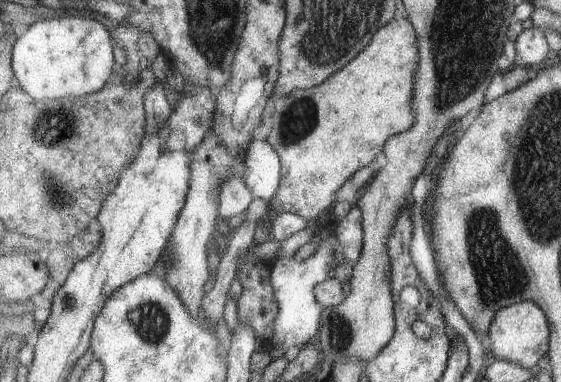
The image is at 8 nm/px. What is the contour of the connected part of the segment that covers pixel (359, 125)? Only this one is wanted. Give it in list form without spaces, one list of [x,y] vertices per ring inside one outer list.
[[[393,19],[378,30],[371,44],[361,54],[323,84],[310,89],[294,90],[286,97],[277,96],[272,127],[266,138],[276,148],[282,162],[280,187],[271,200],[273,216],[281,212],[297,213],[309,222],[316,223],[333,204],[337,190],[347,180],[377,159],[392,136],[413,128],[419,57],[418,34],[412,20]]]

